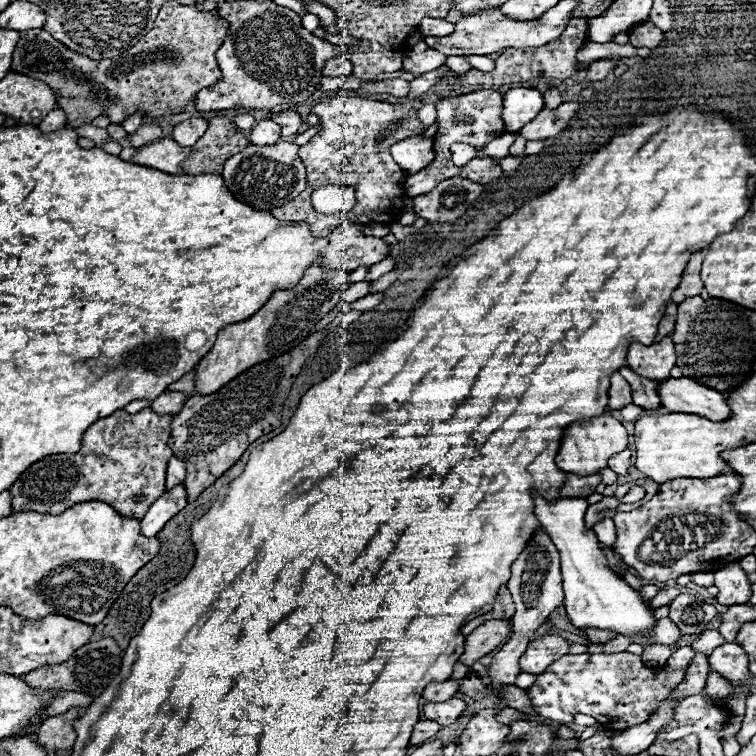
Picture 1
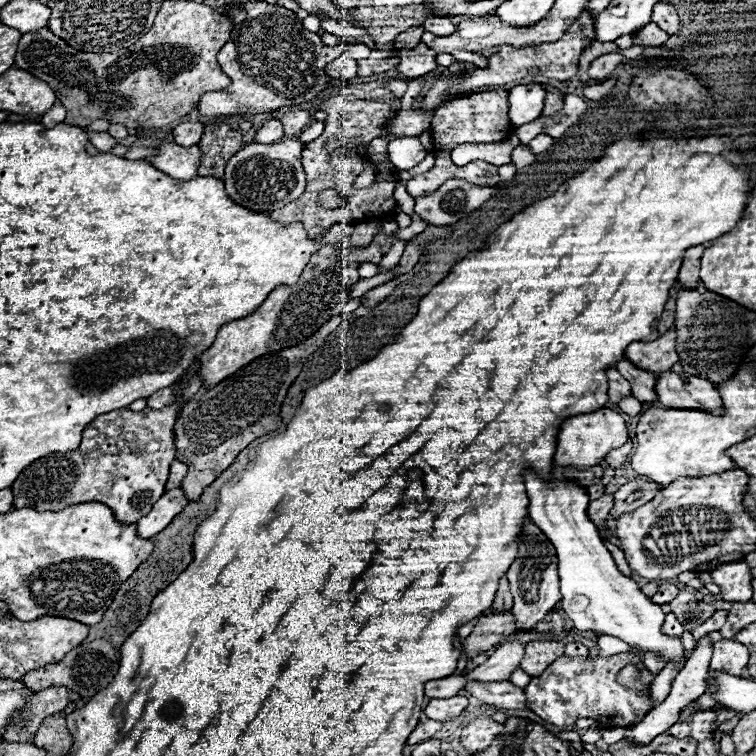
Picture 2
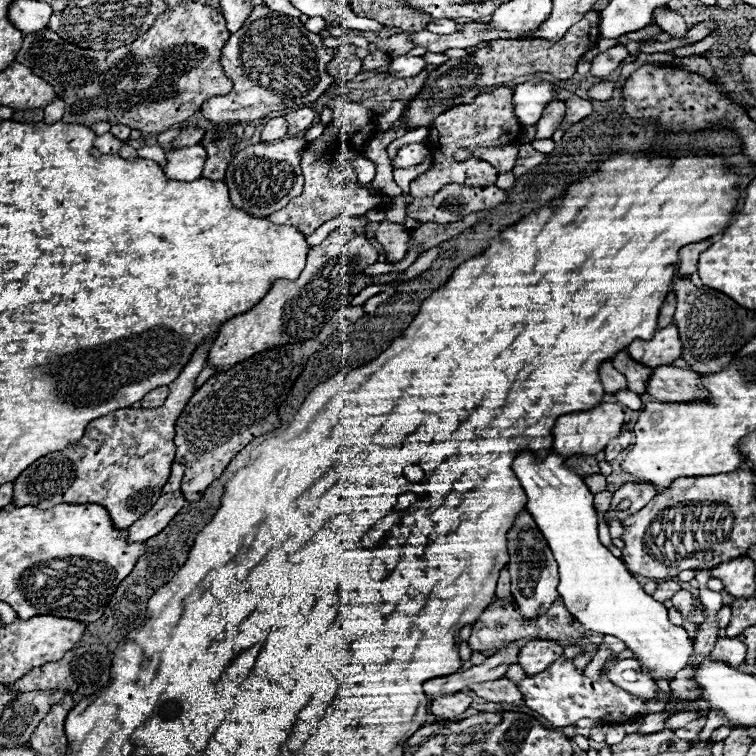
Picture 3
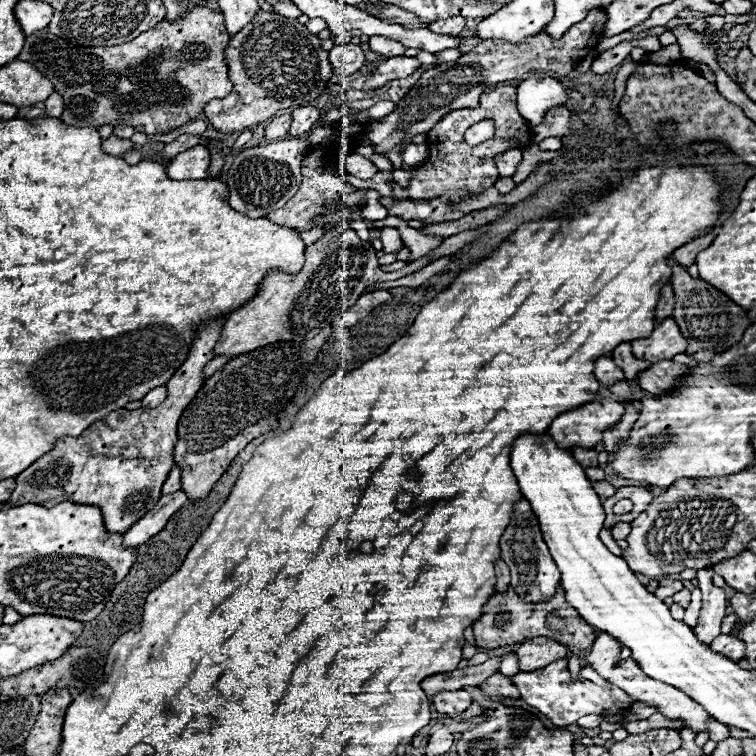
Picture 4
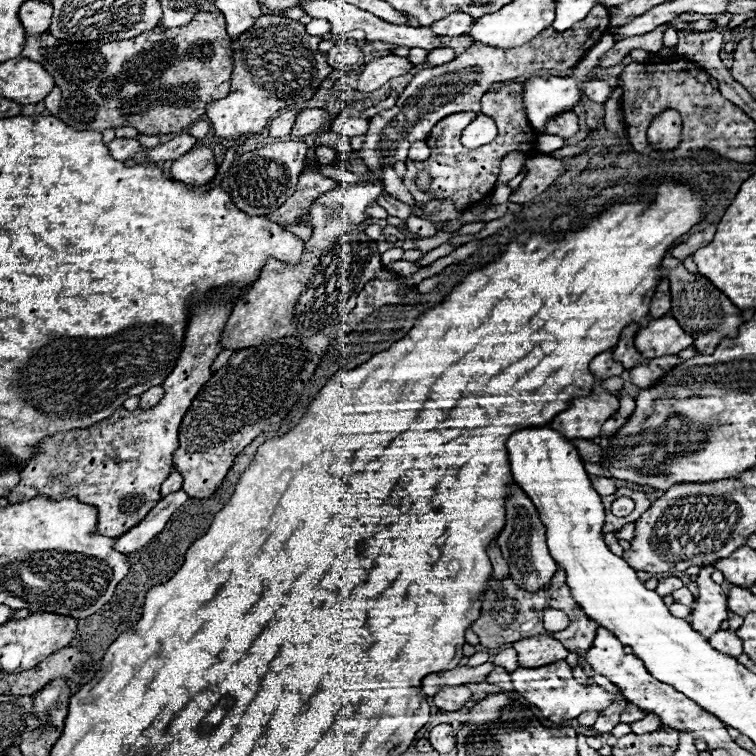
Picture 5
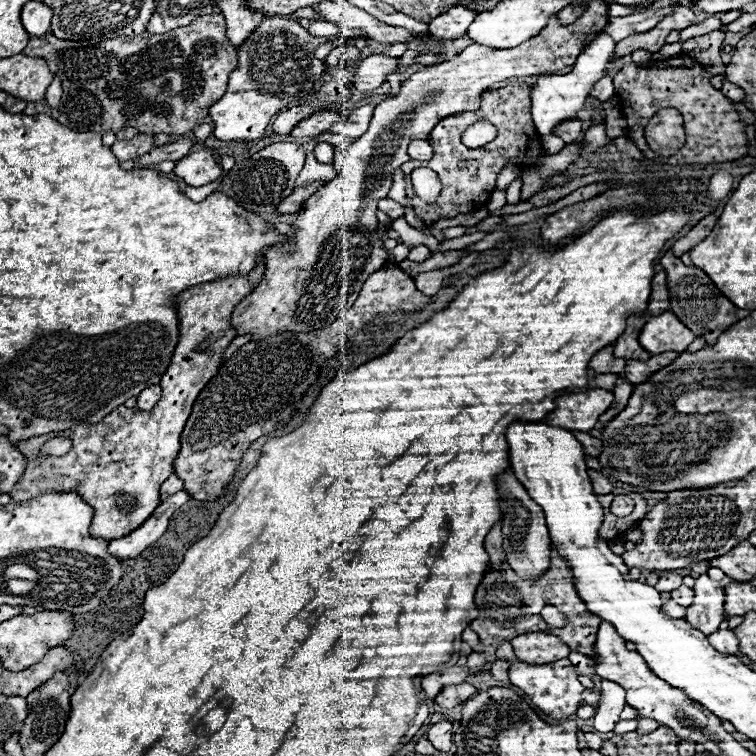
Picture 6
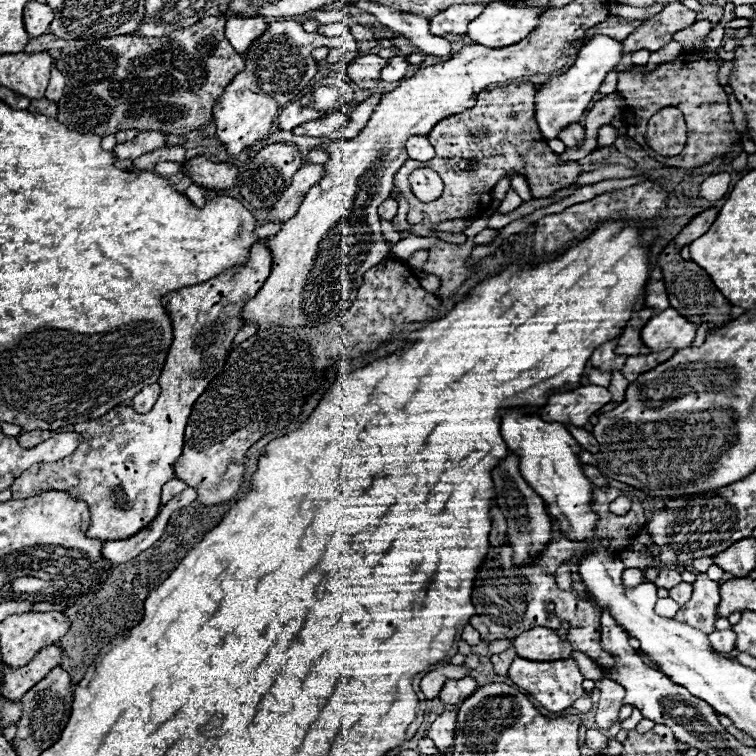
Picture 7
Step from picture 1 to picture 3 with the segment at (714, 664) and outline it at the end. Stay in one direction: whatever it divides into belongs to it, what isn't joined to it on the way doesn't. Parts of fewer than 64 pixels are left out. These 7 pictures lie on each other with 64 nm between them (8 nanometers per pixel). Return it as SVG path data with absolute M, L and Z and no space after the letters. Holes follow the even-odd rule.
M718 638L710 656L716 662L726 662L728 666L738 668L746 660L746 646L738 638Z

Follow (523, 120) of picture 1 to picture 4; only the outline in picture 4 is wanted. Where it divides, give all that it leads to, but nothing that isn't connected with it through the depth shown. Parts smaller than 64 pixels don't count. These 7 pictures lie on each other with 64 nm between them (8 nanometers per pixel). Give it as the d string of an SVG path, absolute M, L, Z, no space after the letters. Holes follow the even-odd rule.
M550 76L544 78L528 78L518 84L518 112L524 116L530 128L538 126L544 114L552 106L566 104L566 86L560 82L552 82Z

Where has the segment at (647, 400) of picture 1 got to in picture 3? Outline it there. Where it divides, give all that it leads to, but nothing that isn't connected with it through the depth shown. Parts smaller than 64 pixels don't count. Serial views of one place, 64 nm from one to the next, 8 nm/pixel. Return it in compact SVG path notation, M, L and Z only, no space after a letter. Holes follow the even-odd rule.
M622 350L620 354L616 354L616 358L612 360L612 364L616 366L616 370L620 370L628 378L628 390L632 390L636 394L646 394L646 384L650 380L650 374L654 372L652 368L634 362L628 356L626 350Z

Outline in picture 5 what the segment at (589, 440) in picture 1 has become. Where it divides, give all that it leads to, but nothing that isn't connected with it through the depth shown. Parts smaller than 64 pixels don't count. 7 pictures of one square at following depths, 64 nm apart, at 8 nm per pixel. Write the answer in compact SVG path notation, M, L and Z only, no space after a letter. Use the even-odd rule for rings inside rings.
M590 394L588 398L576 398L574 402L570 402L568 410L564 410L562 414L558 414L556 418L552 418L552 422L548 424L548 428L560 432L564 438L568 440L594 440L596 436L600 436L600 428L602 424L614 416L614 412L618 410L618 398L612 394Z

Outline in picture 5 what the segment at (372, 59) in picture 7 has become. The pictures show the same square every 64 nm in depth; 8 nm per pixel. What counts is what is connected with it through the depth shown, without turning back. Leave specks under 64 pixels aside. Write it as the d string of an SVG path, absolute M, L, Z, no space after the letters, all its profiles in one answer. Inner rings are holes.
M390 54L390 56L374 58L370 64L366 64L364 72L360 74L358 90L360 92L374 92L380 86L384 86L388 80L404 76L412 68L414 68L414 64L408 62L408 58L402 58L402 56Z

